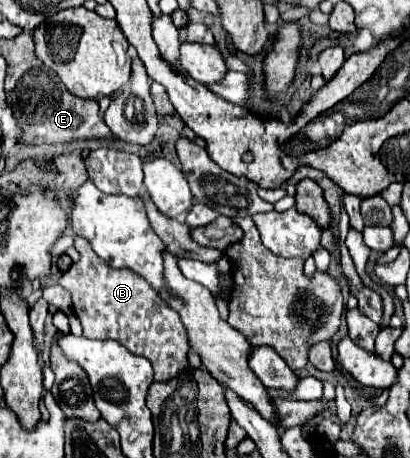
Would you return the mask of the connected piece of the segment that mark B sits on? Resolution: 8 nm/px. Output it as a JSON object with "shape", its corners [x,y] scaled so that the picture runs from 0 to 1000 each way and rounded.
{"shape":[[[183,517],[183,544],[198,552],[198,566],[154,596],[144,618],[178,644],[178,679],[202,710],[202,731],[217,740],[280,740],[324,775],[363,784],[378,832],[412,832],[456,806],[456,771],[466,758],[437,683],[427,683],[334,596],[261,583],[202,517]]]}

